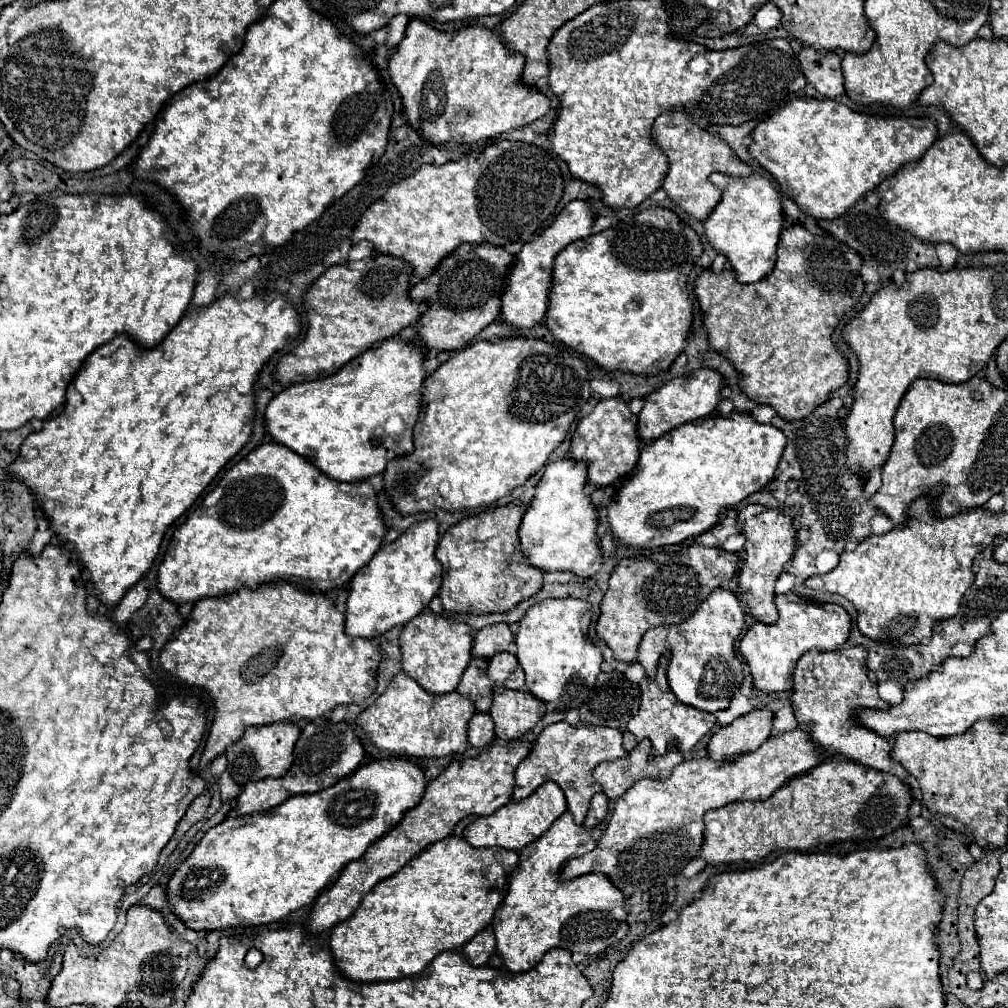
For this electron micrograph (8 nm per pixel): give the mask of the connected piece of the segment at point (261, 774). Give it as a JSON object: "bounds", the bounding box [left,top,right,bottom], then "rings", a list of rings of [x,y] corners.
{"bounds":[227,723,301,785],"rings":[[[271,723],[261,727],[247,727],[241,741],[227,747],[227,771],[235,783],[247,785],[251,781],[261,781],[267,777],[281,777],[293,763],[293,747],[301,729],[293,723]]]}

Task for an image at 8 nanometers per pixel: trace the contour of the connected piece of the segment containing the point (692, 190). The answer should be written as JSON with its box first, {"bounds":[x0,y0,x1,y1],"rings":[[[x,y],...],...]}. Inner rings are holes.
{"bounds":[653,111,753,221],"rings":[[[665,111],[661,117],[657,117],[653,125],[653,139],[657,141],[657,145],[663,149],[663,153],[669,159],[669,173],[663,181],[663,189],[677,205],[681,205],[685,213],[689,213],[691,217],[699,221],[705,221],[709,217],[709,213],[721,201],[721,195],[723,195],[723,191],[709,181],[709,175],[713,171],[737,175],[737,177],[753,173],[751,165],[741,161],[727,141],[695,125],[685,111],[675,111],[675,113]],[[681,115],[685,115],[687,119],[681,121],[679,119]]]}

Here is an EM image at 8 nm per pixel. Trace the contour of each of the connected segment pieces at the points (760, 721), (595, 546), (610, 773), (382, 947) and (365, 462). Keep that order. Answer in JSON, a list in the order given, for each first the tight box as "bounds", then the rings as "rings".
[{"bounds":[709,709,773,759],"rings":[[[753,709],[751,713],[737,717],[733,723],[719,727],[709,741],[709,757],[713,759],[735,759],[743,753],[755,751],[771,735],[773,713],[763,709]]]},{"bounds":[519,459,603,577],"rings":[[[557,459],[545,465],[537,493],[519,527],[521,549],[531,565],[543,571],[571,571],[579,577],[593,577],[601,571],[603,553],[597,539],[599,513],[585,495],[587,465],[575,459]]]},{"bounds":[593,739,685,801],"rings":[[[643,739],[627,757],[597,765],[593,769],[593,777],[603,787],[603,793],[611,801],[615,801],[639,779],[669,777],[673,767],[683,759],[685,757],[677,755],[677,751],[667,751],[665,755],[657,755],[651,759],[651,743],[649,739]]]},{"bounds":[331,837,519,983],"rings":[[[447,837],[429,845],[417,857],[413,857],[397,875],[383,879],[369,891],[353,915],[331,931],[331,951],[337,969],[351,981],[375,983],[413,977],[421,973],[439,953],[457,951],[479,931],[489,927],[499,899],[499,879],[493,887],[493,865],[499,865],[503,877],[507,877],[519,861],[519,853],[503,847],[481,847],[473,849],[463,837]]]},{"bounds":[267,337,429,481],"rings":[[[397,337],[385,339],[351,359],[335,375],[285,387],[267,407],[267,433],[273,437],[273,441],[293,449],[331,479],[361,481],[379,475],[385,471],[391,459],[413,451],[413,425],[417,423],[421,411],[421,387],[429,375],[423,363],[425,353],[417,345]]]}]

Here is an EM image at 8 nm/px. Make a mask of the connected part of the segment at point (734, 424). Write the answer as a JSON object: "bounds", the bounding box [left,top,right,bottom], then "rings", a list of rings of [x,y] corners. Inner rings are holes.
{"bounds":[607,411,785,549],"rings":[[[733,411],[727,417],[709,415],[675,427],[673,431],[655,439],[651,445],[643,447],[631,475],[609,501],[607,519],[613,537],[631,547],[655,549],[665,545],[679,545],[695,535],[709,531],[719,523],[721,515],[741,503],[747,495],[763,489],[765,483],[773,479],[783,449],[785,435],[773,425],[757,423],[749,413]]]}

